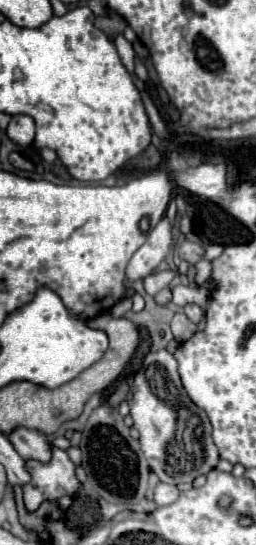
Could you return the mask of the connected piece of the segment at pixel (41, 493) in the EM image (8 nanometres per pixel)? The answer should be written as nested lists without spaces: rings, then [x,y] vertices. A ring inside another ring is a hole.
[[[50,445],[50,453],[52,453],[52,457],[46,463],[36,461],[36,459],[28,459],[26,461],[26,469],[32,475],[32,479],[26,485],[22,485],[24,505],[26,505],[28,511],[36,511],[44,501],[54,501],[54,499],[60,499],[64,495],[76,497],[82,491],[82,483],[76,477],[76,465],[68,457],[68,453],[64,449],[54,447],[54,445]]]

